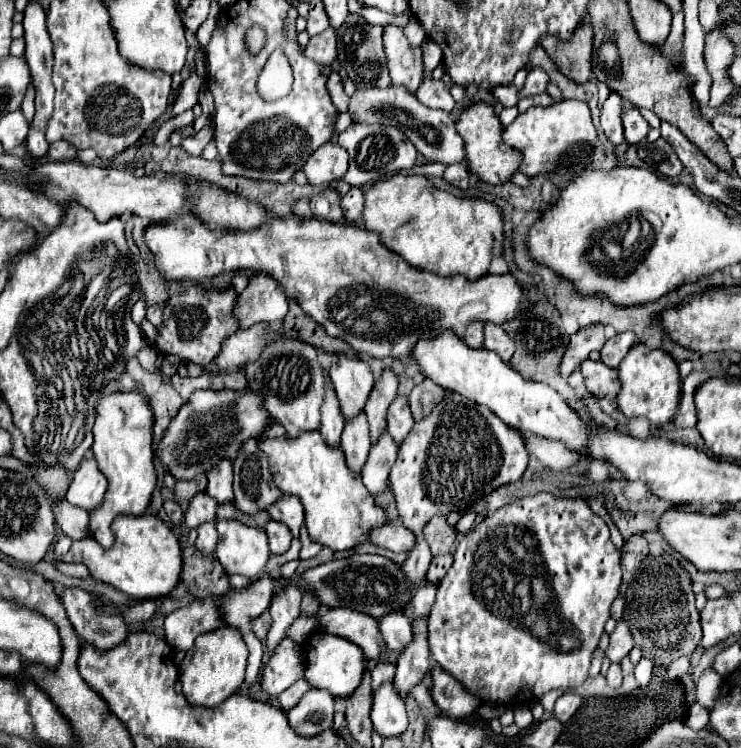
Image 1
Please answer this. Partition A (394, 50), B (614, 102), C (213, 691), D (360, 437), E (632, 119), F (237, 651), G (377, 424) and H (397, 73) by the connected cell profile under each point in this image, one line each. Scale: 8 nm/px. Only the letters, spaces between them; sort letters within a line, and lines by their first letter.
A H
B
C F
D
E
G

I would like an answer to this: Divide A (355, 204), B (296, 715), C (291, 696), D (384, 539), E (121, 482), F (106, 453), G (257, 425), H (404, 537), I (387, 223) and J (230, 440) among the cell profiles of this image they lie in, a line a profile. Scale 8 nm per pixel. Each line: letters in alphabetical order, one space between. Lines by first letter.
A
B
C
D H
E F
G J
I

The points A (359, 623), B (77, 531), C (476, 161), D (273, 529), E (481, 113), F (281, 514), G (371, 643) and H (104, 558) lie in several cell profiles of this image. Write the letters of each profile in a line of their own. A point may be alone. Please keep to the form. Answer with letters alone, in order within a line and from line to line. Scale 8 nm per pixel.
A G
B
C E
D
F
H

